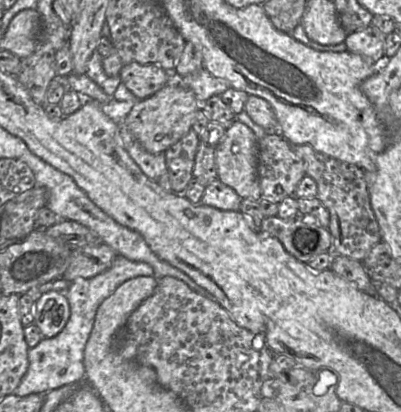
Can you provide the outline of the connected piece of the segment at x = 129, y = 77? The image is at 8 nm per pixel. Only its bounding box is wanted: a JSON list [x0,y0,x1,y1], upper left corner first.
[119,62,171,100]

